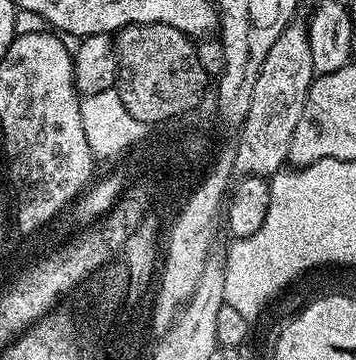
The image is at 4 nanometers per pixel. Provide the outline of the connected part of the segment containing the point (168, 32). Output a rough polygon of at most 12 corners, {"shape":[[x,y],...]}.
{"shape":[[168,24],[113,43],[124,105],[145,124],[201,100],[197,45]]}

